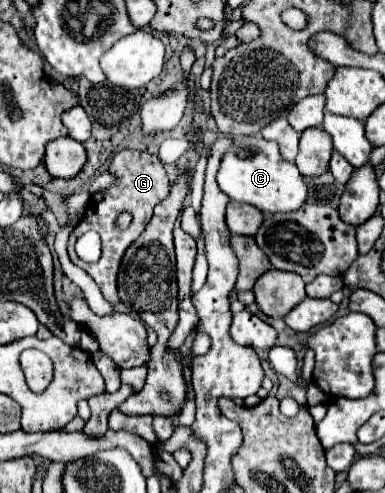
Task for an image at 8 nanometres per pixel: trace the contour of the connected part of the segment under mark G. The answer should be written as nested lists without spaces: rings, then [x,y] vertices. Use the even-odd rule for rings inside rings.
[[[121,150],[119,154],[115,154],[113,162],[111,162],[111,168],[115,174],[117,174],[117,184],[111,188],[111,190],[105,190],[105,192],[97,192],[91,196],[91,202],[87,204],[87,210],[85,210],[85,216],[83,216],[83,222],[73,228],[71,236],[69,236],[69,242],[67,242],[67,252],[69,252],[69,258],[73,264],[77,264],[79,268],[83,268],[95,282],[97,286],[101,288],[103,296],[111,302],[111,304],[119,304],[119,294],[117,294],[117,274],[119,274],[119,266],[121,266],[121,258],[125,254],[125,250],[139,238],[139,234],[145,230],[145,226],[149,224],[151,216],[153,216],[153,208],[163,202],[167,196],[169,196],[169,190],[171,190],[171,184],[169,184],[169,178],[167,178],[167,172],[161,164],[161,160],[155,156],[155,154],[149,154],[149,152],[137,152],[137,150]],[[121,212],[131,212],[133,214],[133,220],[131,224],[125,228],[125,230],[119,230],[115,220]],[[87,230],[95,230],[99,232],[101,240],[103,240],[103,256],[99,258],[99,262],[95,264],[89,264],[89,262],[83,262],[73,246],[75,246],[75,240],[85,234]]]

